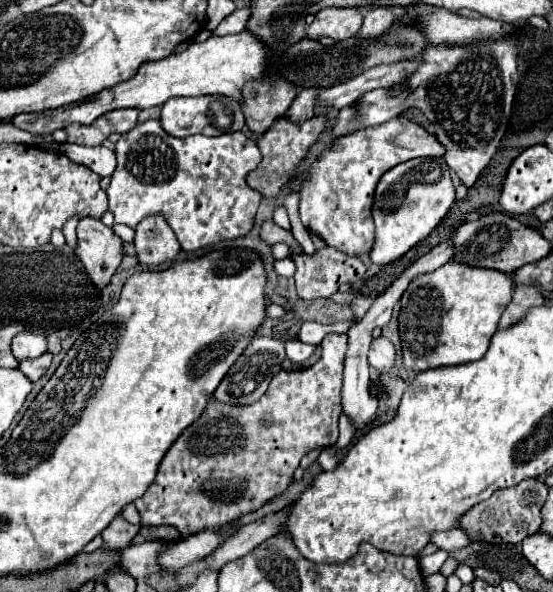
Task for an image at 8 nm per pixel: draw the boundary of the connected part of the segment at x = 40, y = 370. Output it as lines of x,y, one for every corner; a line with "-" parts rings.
46,352
46,354
42,354
40,358
34,358
34,360
24,360
24,362
20,362
20,370
32,380
32,382
36,382
40,376
44,376
46,374
46,370
50,368
50,362
52,362
52,356

